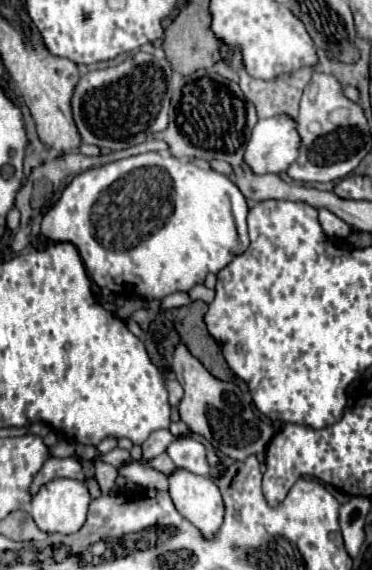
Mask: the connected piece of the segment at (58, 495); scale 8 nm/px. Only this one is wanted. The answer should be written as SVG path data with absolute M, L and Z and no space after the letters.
M56 478L44 484L32 498L32 518L42 532L60 532L74 534L82 528L90 504L90 492L84 482L72 478Z

